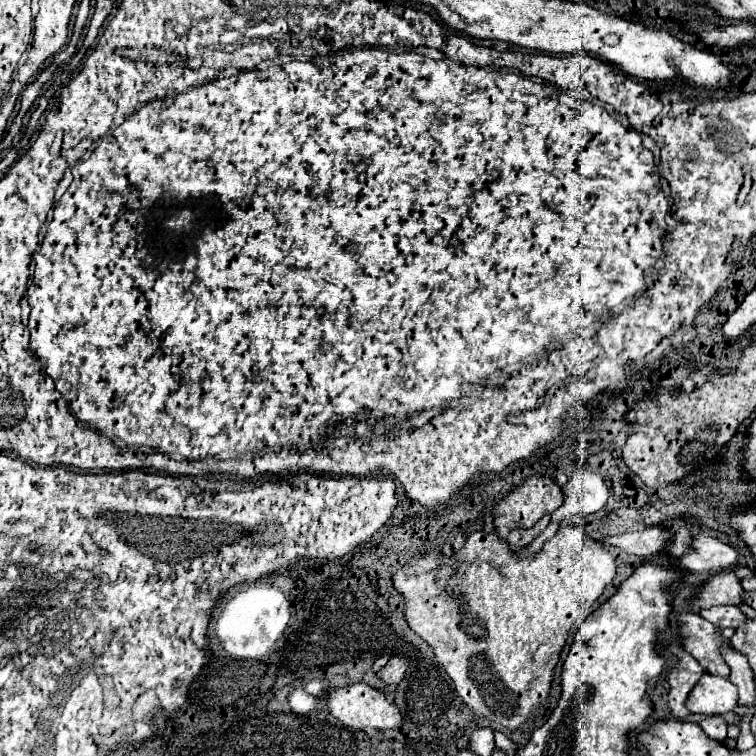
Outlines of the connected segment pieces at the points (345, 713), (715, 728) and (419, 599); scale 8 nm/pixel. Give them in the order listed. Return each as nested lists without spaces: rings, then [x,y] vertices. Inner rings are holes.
[[[348,684],[342,688],[332,688],[326,694],[326,704],[330,714],[342,722],[346,728],[352,730],[364,730],[364,728],[376,728],[376,730],[388,730],[402,726],[402,716],[398,706],[384,696],[384,692],[368,686],[368,684]]]
[[[706,716],[702,722],[700,722],[700,728],[712,738],[712,740],[718,740],[718,742],[724,742],[726,740],[726,722],[722,716]]]
[[[578,524],[562,526],[554,538],[544,542],[540,552],[522,560],[516,558],[518,552],[510,550],[508,542],[498,534],[472,532],[458,552],[444,556],[434,546],[428,546],[392,574],[392,586],[402,596],[408,626],[434,650],[460,698],[478,716],[508,730],[520,728],[548,696],[554,666],[572,626],[590,616],[592,604],[616,576],[614,554],[604,544],[588,538]]]

